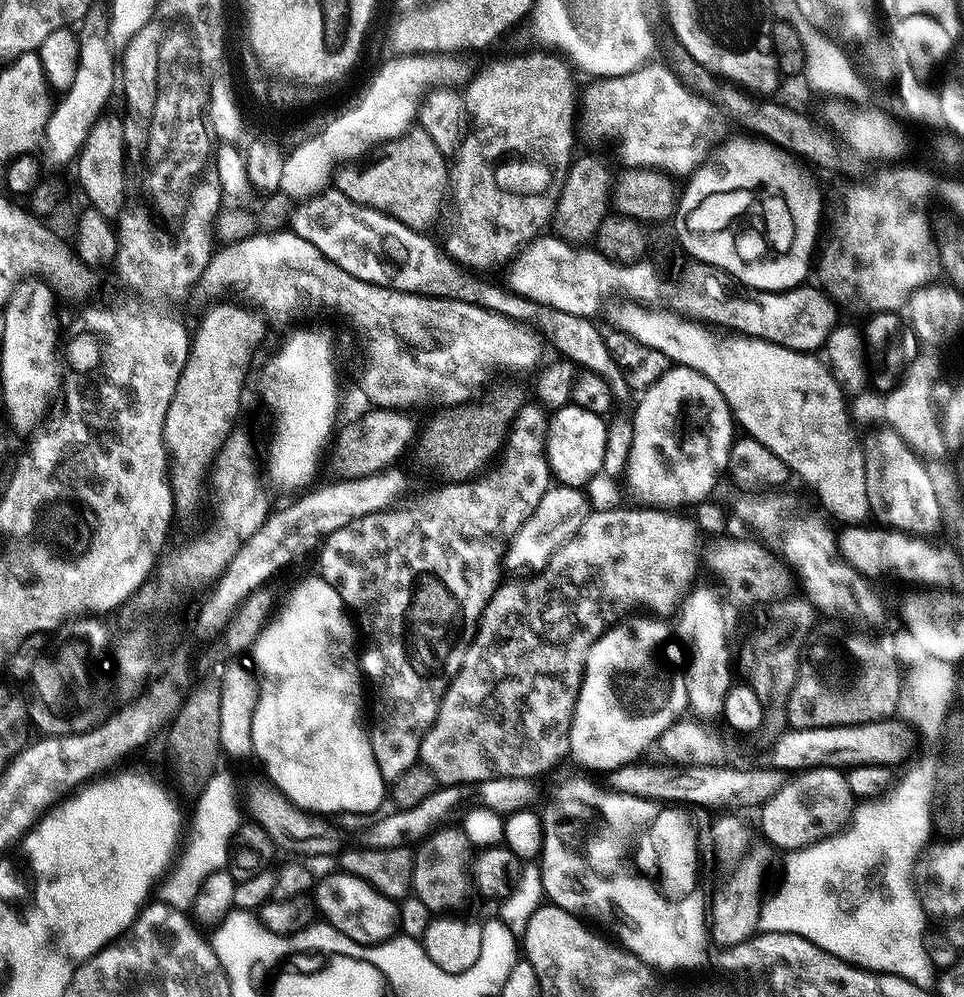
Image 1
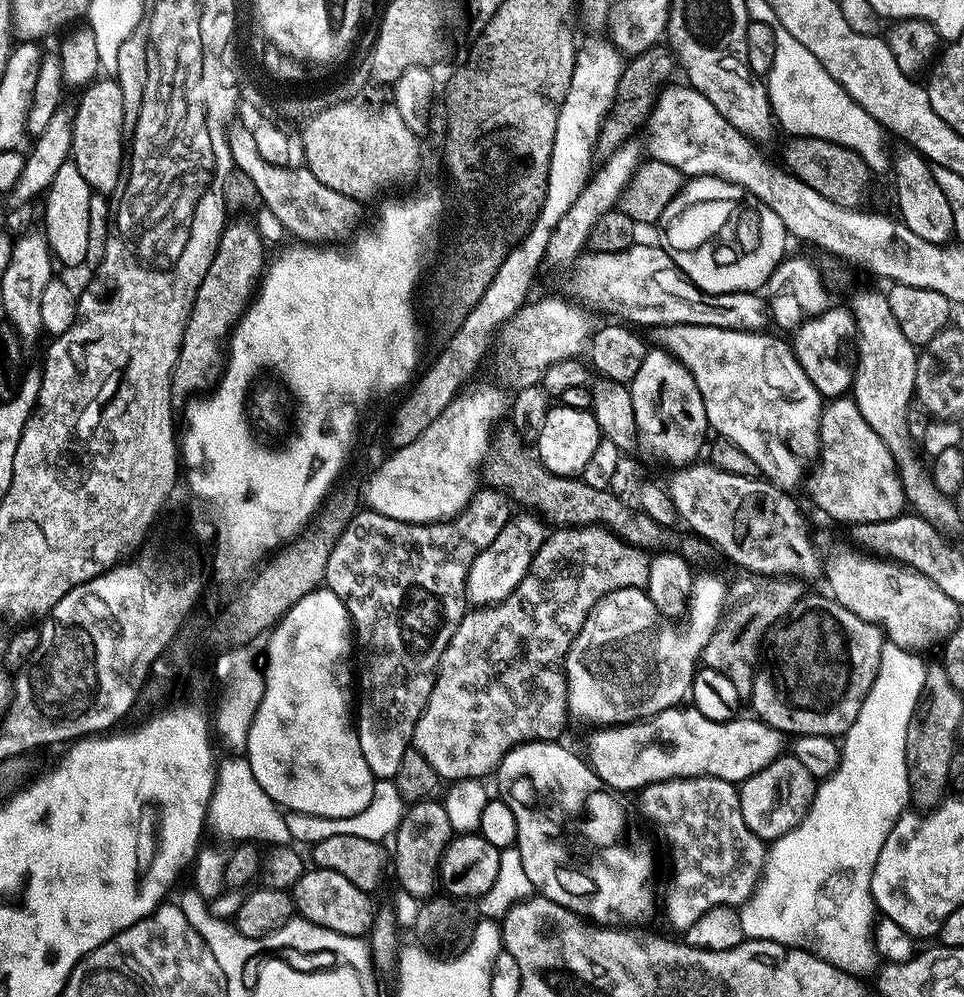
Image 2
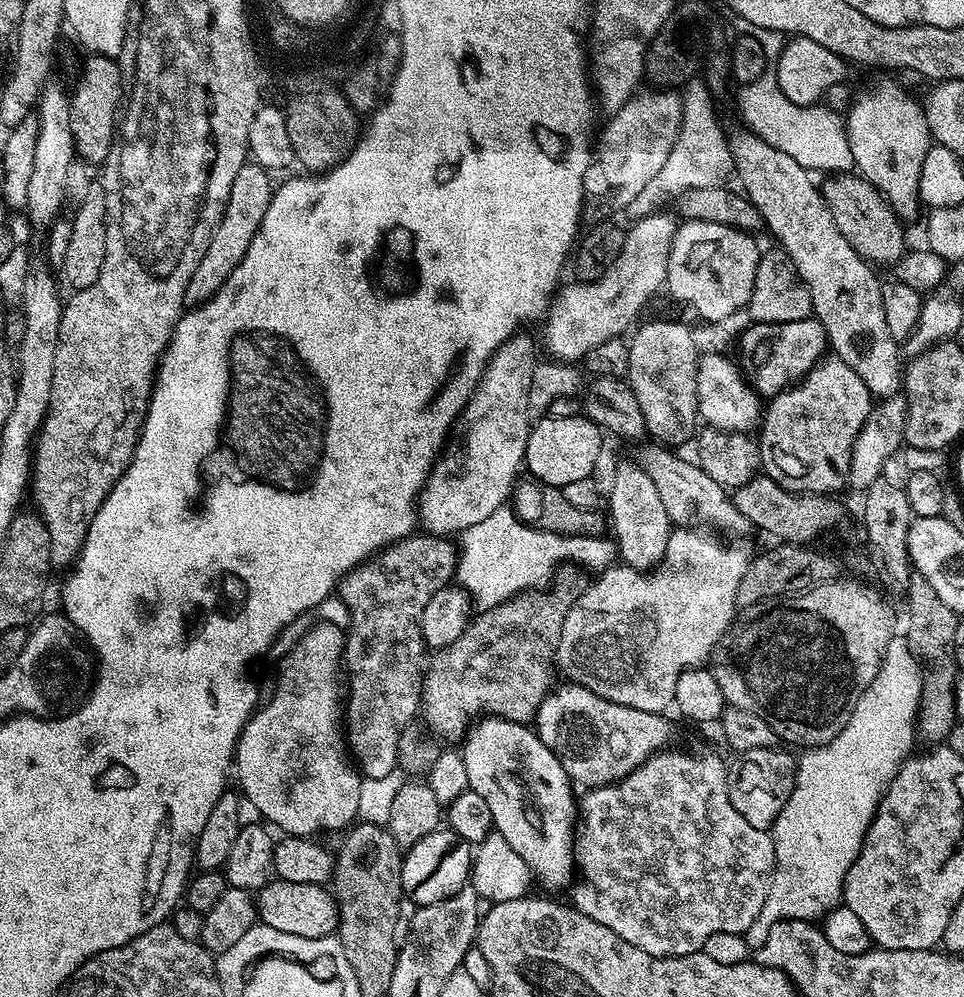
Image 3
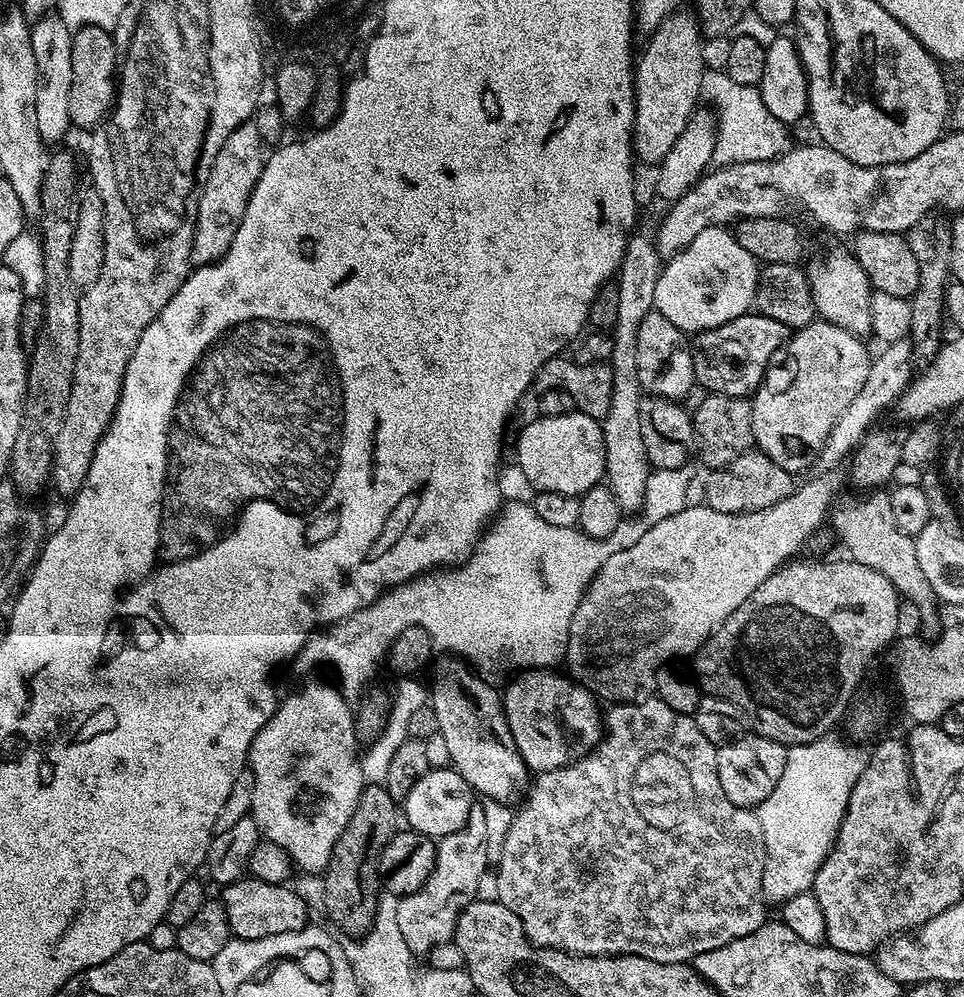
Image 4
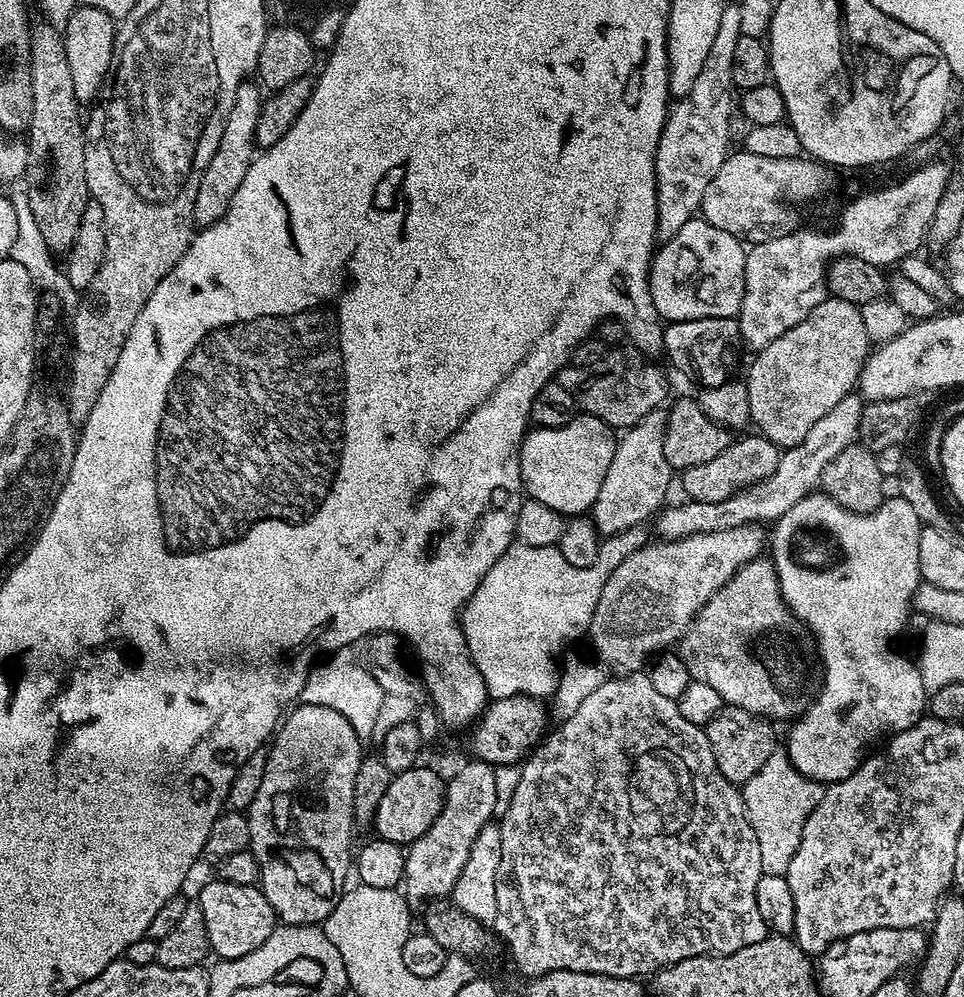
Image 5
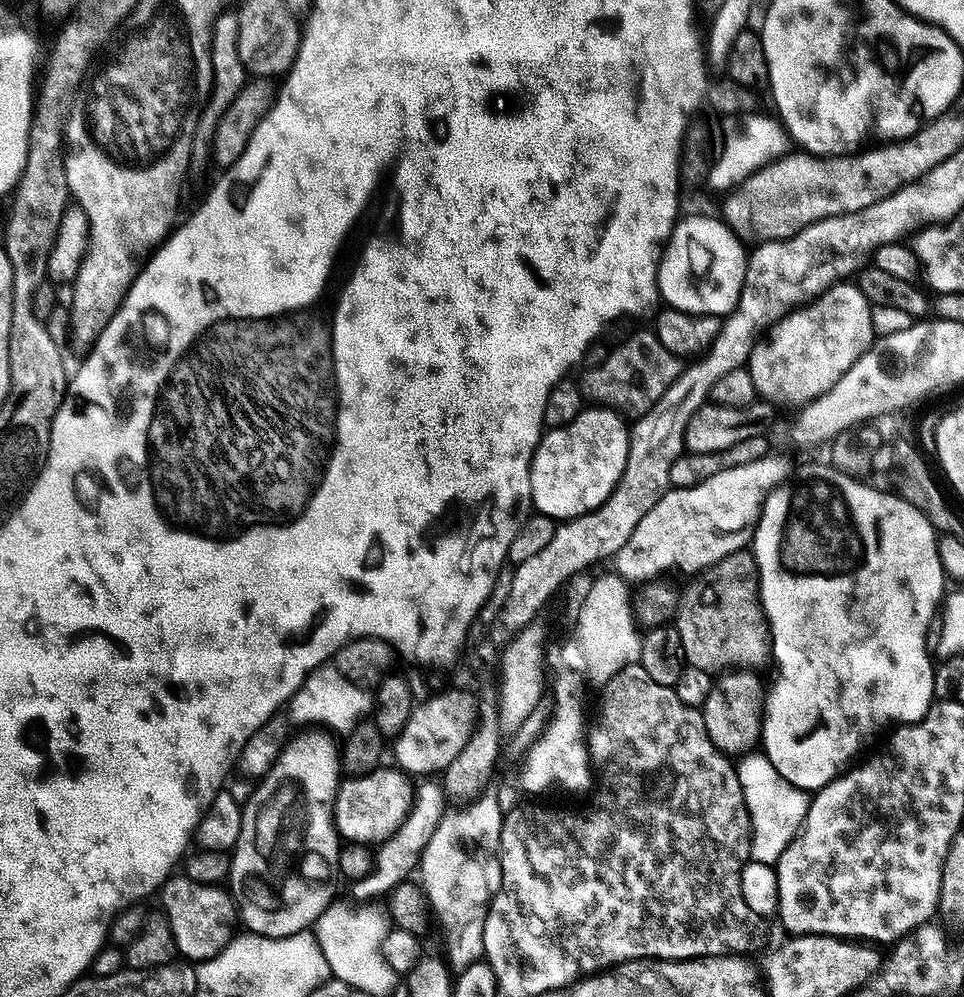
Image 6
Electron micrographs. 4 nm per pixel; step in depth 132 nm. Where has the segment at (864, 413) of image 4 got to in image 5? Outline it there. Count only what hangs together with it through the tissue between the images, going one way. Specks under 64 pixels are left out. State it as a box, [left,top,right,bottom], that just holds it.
[655,394,862,540]

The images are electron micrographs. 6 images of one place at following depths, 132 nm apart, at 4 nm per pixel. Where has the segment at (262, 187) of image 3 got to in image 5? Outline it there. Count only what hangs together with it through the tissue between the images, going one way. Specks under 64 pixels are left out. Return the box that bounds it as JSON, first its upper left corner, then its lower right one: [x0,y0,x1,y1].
[192,82,262,226]

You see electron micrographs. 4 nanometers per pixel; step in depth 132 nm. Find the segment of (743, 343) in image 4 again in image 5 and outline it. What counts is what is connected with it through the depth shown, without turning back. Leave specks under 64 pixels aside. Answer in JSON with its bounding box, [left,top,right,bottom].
[663,317,741,388]

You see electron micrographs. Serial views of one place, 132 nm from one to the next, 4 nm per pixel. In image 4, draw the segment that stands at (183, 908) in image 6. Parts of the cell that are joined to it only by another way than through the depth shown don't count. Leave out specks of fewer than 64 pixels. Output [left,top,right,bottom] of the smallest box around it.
[222,878,308,940]

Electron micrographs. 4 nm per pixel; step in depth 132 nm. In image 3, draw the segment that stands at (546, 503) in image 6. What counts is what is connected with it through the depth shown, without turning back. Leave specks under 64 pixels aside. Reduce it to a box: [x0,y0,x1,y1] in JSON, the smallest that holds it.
[524,415,602,488]

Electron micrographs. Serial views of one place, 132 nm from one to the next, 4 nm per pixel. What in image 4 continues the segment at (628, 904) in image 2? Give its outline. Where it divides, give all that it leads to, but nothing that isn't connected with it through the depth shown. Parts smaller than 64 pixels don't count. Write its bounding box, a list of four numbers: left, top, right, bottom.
[430,658,530,802]

